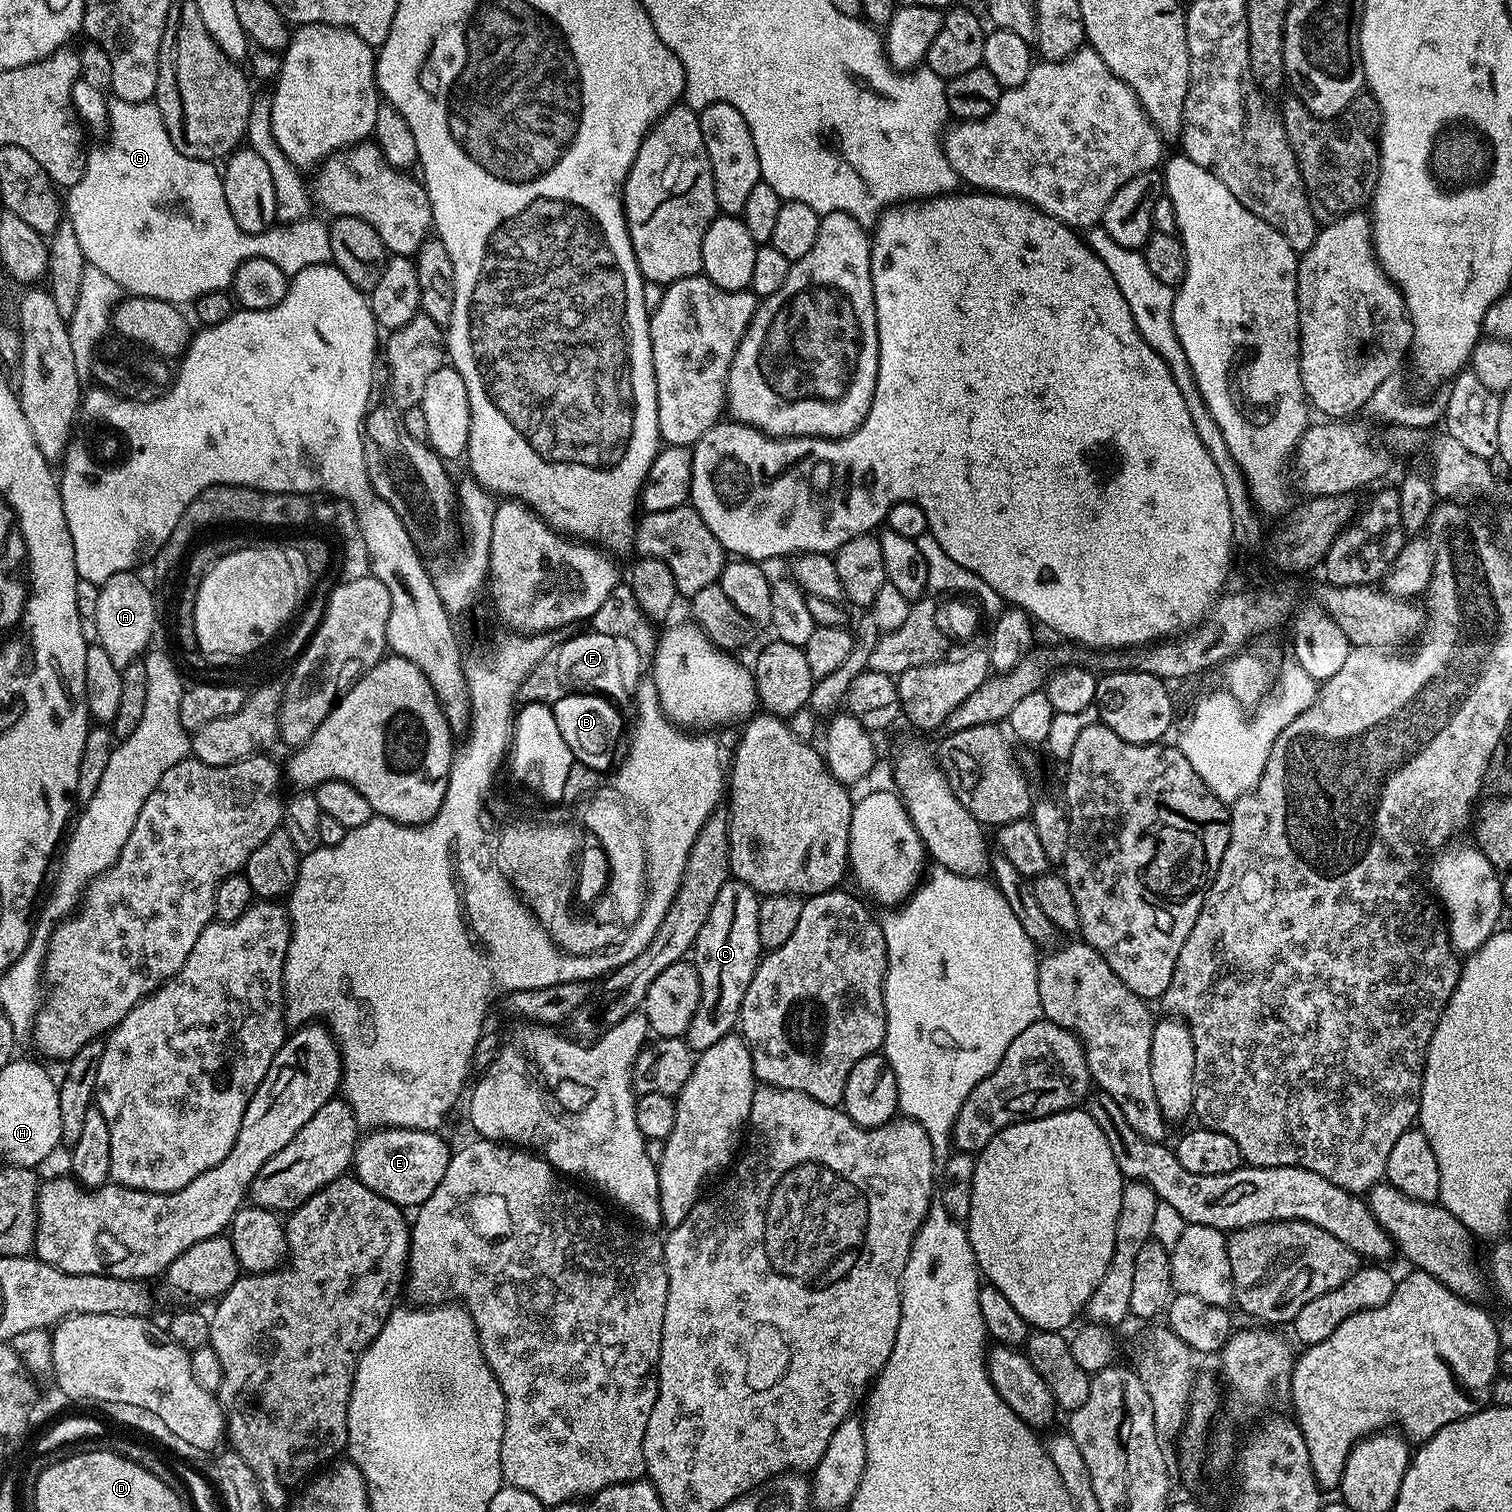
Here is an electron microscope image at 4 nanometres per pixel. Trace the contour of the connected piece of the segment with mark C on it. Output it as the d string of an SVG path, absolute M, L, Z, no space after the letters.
M729 878L720 889L702 930L690 951L690 960L700 979L700 997L686 1033L688 1045L699 1054L722 1038L733 1035L740 1023L742 998L762 959L758 938L758 906L761 897L749 884Z

